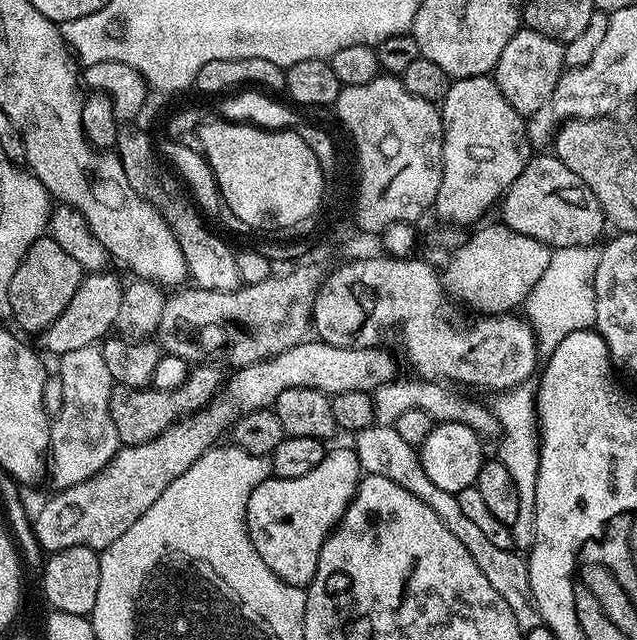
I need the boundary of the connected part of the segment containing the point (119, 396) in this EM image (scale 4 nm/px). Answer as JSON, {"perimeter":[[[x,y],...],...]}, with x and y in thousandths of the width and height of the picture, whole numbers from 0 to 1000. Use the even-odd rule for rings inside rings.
{"perimeter":[[[338,567],[308,569],[295,581],[290,598],[270,608],[242,605],[210,608],[201,602],[182,602],[171,623],[171,648],[184,667],[188,691],[193,695],[228,692],[253,680],[253,673],[259,673],[273,658],[283,658],[286,652],[297,652],[311,639],[320,639],[353,600],[353,583],[350,586],[341,572],[331,569]]]}

